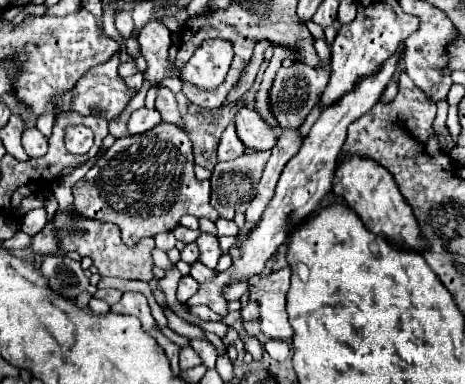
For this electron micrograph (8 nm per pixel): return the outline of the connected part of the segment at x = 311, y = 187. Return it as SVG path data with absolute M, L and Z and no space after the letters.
M400 44L396 48L396 52L386 62L382 62L382 66L378 68L376 74L370 74L370 76L360 78L350 92L346 92L340 100L336 100L334 104L330 104L330 106L326 106L322 110L318 122L312 126L310 134L304 138L302 148L286 164L284 172L282 172L282 176L278 180L276 194L272 196L270 204L266 206L260 222L252 230L248 230L244 236L242 234L236 234L236 242L230 248L230 256L232 256L234 264L228 270L220 272L212 282L200 284L198 292L188 300L188 306L204 304L210 310L214 310L216 314L228 314L226 300L224 300L224 288L230 282L246 280L246 278L252 278L254 274L260 274L266 268L266 262L286 242L288 224L290 222L296 224L296 222L304 220L306 216L310 216L316 210L316 206L320 204L320 200L330 192L330 188L332 188L332 176L334 176L334 168L336 168L336 158L338 158L338 154L340 154L340 150L344 146L348 126L354 120L358 120L358 116L362 116L364 112L368 112L380 100L380 96L384 94L388 82L392 80L392 76L396 72L396 68L400 66L402 54L404 54L404 44Z

